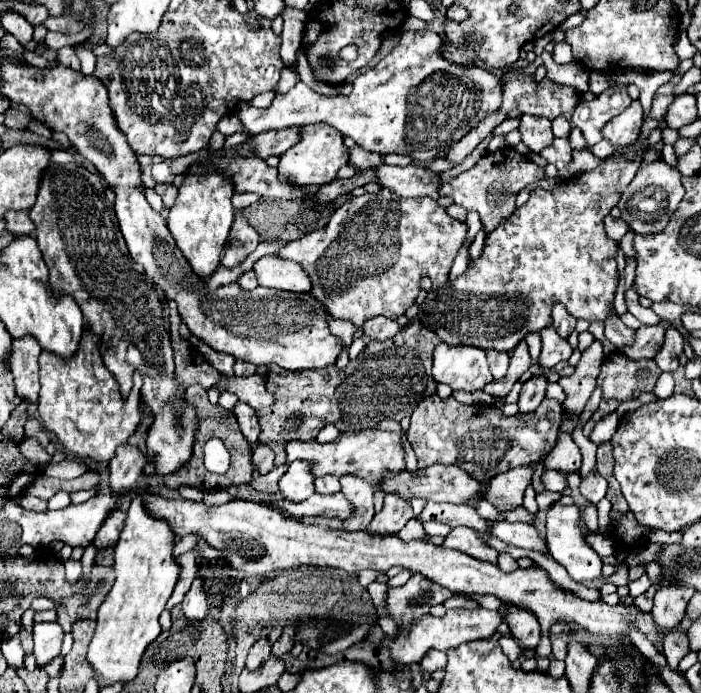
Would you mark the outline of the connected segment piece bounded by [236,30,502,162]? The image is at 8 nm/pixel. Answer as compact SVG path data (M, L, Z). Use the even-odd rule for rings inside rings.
M434 30L402 32L400 42L386 58L354 78L350 96L322 96L304 82L298 82L290 92L276 94L270 108L254 108L248 102L240 102L236 116L240 116L250 136L266 130L324 122L340 134L352 136L362 148L382 156L394 152L406 154L414 162L432 162L442 156L440 150L448 152L458 138L464 138L488 114L496 114L502 106L502 80L478 64L454 64L446 60L440 52L444 42L444 34L436 34Z

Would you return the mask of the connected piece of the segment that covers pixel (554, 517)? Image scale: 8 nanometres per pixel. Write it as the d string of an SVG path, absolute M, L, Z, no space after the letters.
M554 504L548 510L546 542L548 542L548 552L552 554L552 558L568 570L568 574L574 582L582 584L582 582L592 582L592 580L602 578L602 560L584 540L584 528L580 524L580 508L578 506Z

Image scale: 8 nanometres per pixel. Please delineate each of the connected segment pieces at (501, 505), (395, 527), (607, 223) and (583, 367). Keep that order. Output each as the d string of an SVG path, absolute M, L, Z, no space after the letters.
M548 454L540 462L534 462L530 466L512 468L512 470L496 476L494 480L490 480L490 494L486 494L486 500L496 504L498 510L506 510L506 508L510 510L514 506L520 506L522 498L524 498L524 490L532 482L534 470L540 468L546 458L548 458Z
M386 494L384 498L384 508L380 512L374 514L370 526L368 526L368 534L372 536L388 536L398 532L400 528L404 528L404 524L414 516L412 506L408 500L400 498L398 494Z
M610 214L604 218L604 230L606 230L606 234L608 234L608 238L612 238L612 240L620 240L626 232L628 232L628 226L626 226L626 222L622 222L620 218L612 218Z
M594 340L584 352L580 362L574 366L574 374L564 376L558 380L558 384L562 386L562 390L566 392L566 400L564 406L570 412L580 414L584 410L586 400L590 398L590 394L596 388L594 376L598 376L598 364L602 364L604 358L604 350L602 350L602 342Z

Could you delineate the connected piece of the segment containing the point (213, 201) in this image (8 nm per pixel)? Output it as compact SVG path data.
M190 174L184 178L176 204L168 212L168 230L172 232L178 248L192 266L194 274L202 280L208 280L220 266L220 254L224 254L230 226L234 222L234 208L230 204L232 194L234 186L230 186L230 178L226 178L224 174Z

